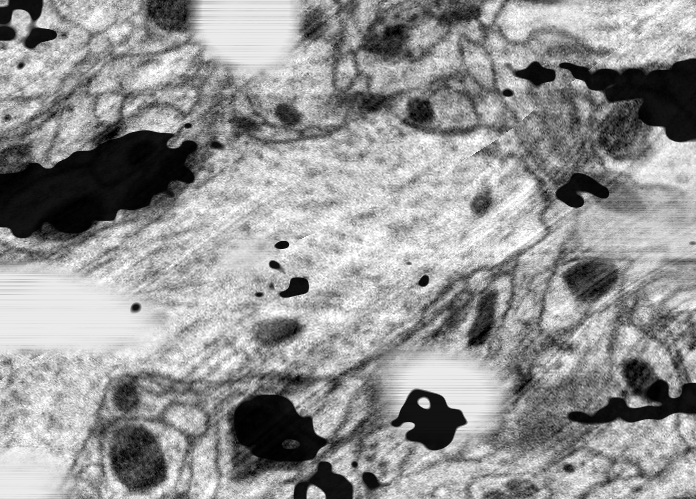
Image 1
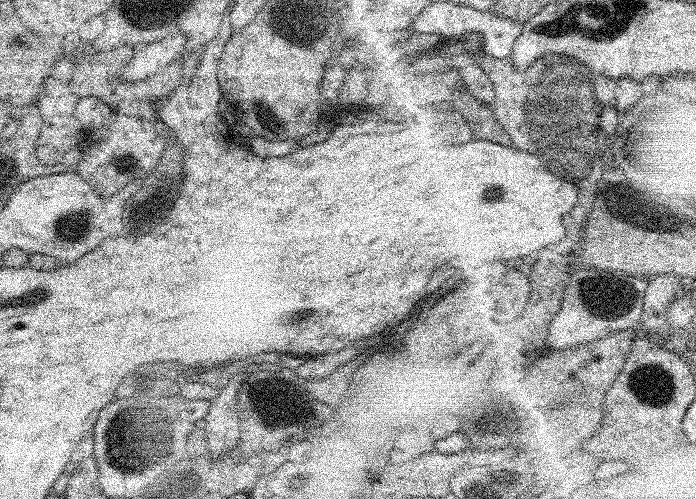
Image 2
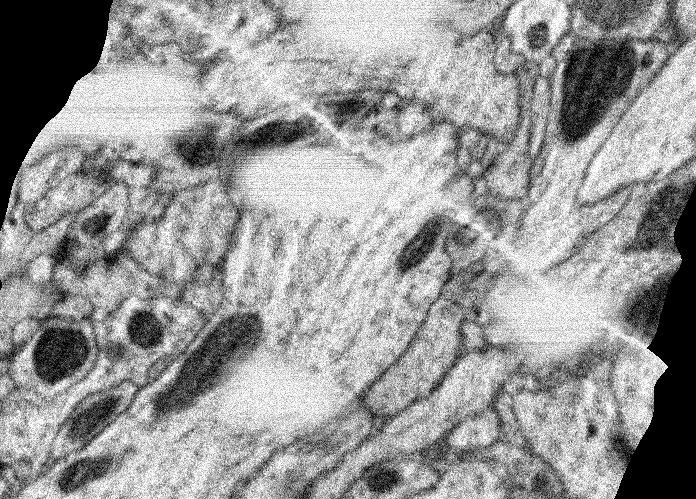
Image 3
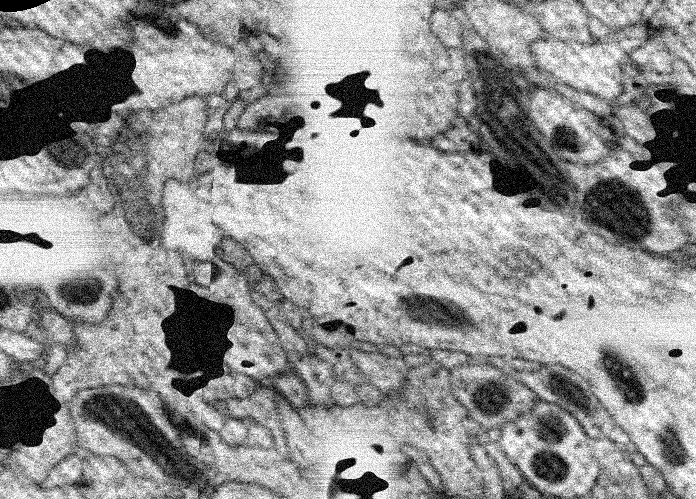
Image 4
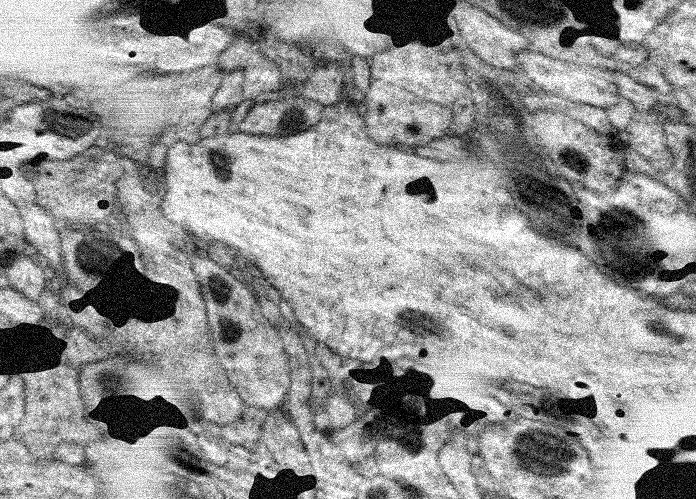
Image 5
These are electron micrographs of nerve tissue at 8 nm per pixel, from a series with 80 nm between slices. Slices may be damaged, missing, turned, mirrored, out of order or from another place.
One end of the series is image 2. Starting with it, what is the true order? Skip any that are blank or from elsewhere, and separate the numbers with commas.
2, 1, 5, 4, 3

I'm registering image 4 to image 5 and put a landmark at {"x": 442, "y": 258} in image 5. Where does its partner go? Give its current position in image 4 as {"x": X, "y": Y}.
{"x": 436, "y": 242}

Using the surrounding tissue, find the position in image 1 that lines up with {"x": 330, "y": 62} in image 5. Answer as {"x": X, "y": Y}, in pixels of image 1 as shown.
{"x": 377, "y": 57}

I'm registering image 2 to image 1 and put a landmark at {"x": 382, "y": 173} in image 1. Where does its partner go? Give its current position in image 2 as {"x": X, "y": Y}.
{"x": 359, "y": 174}

